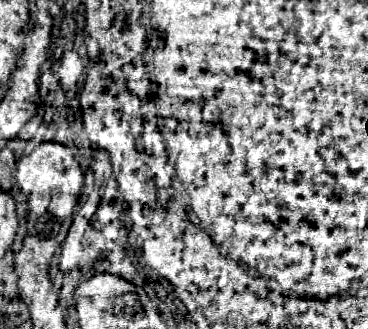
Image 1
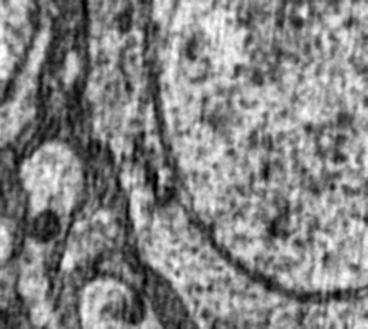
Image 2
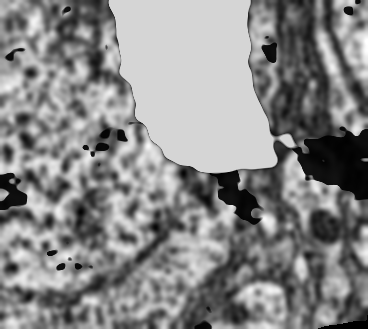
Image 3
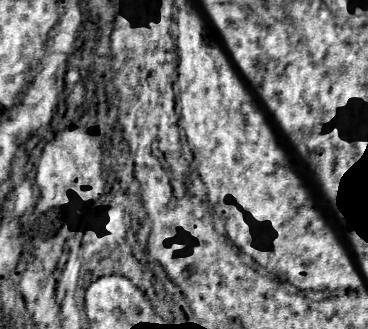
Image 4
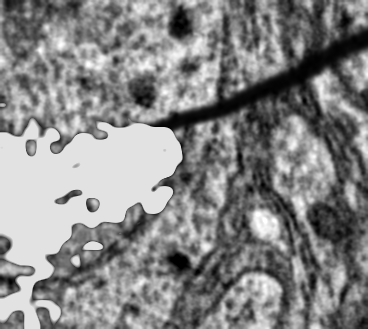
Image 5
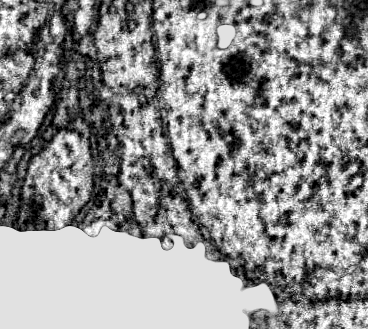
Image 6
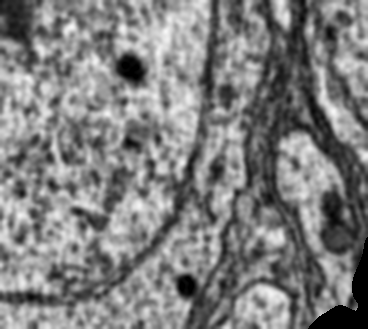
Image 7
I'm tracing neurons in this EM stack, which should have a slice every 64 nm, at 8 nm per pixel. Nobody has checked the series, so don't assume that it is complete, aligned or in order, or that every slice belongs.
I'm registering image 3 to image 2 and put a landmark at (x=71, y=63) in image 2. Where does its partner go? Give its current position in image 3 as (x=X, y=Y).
(x=296, y=63)

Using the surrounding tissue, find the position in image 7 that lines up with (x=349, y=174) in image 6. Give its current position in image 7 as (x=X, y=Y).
(x=18, y=174)

